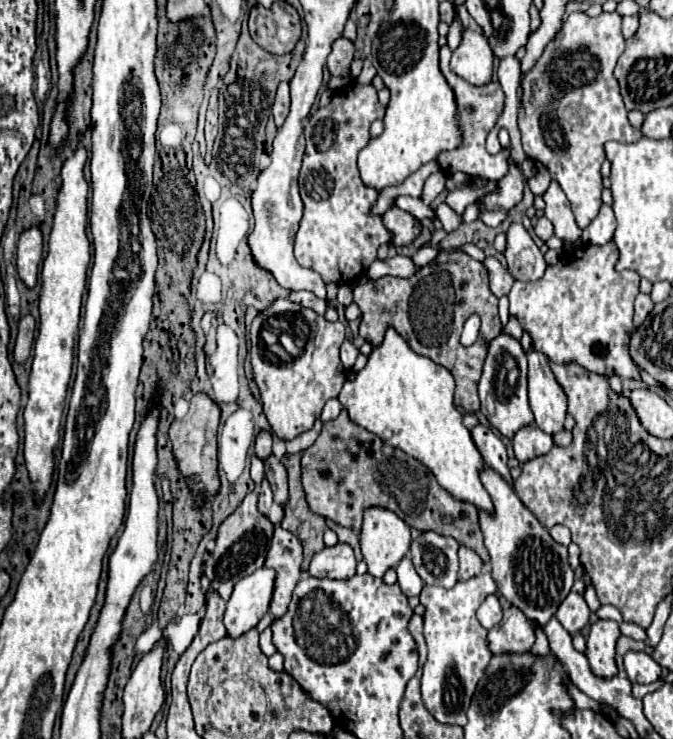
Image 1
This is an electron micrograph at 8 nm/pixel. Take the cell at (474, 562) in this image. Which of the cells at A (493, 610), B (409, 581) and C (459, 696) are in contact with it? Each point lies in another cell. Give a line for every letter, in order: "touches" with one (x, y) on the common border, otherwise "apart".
A: apart
B: apart
C: touches (470, 578)

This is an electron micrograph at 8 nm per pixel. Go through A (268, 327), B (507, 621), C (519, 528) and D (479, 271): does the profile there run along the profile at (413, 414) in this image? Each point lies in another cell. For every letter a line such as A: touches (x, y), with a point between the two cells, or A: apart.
A: touches (341, 388)
B: apart
C: touches (488, 493)
D: touches (423, 356)

